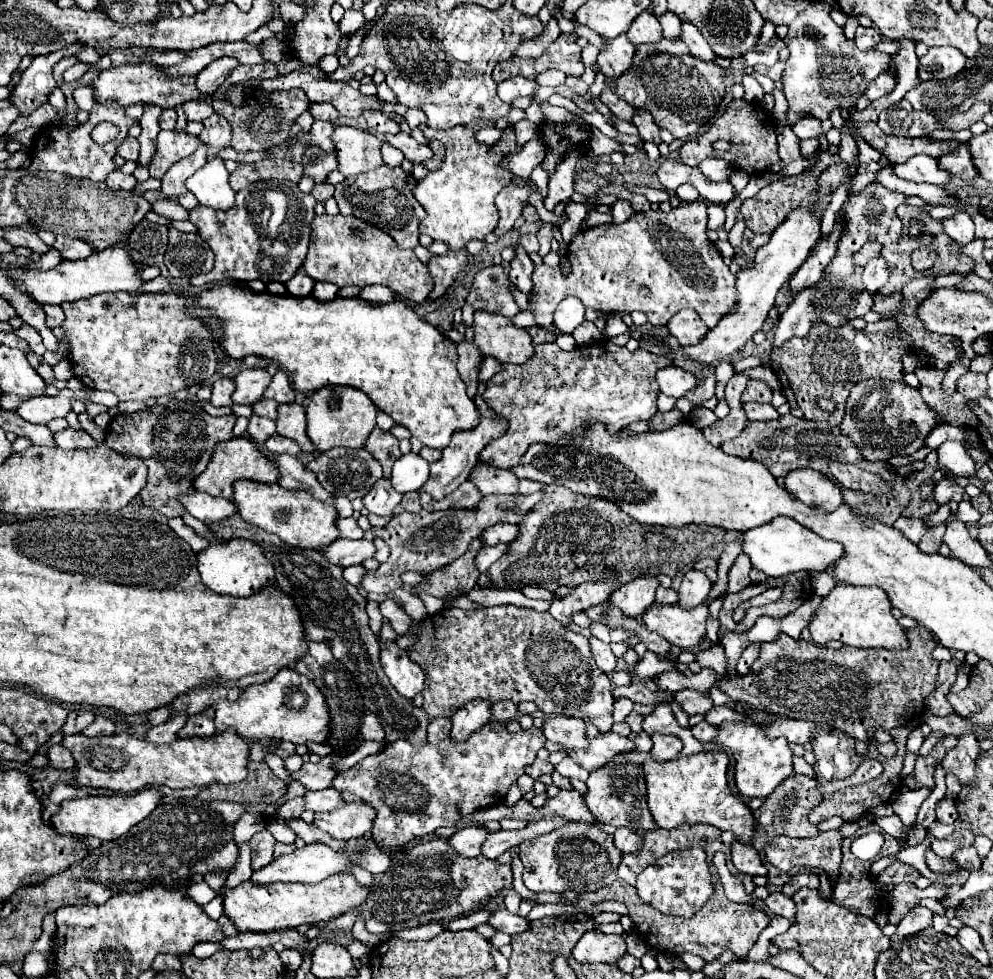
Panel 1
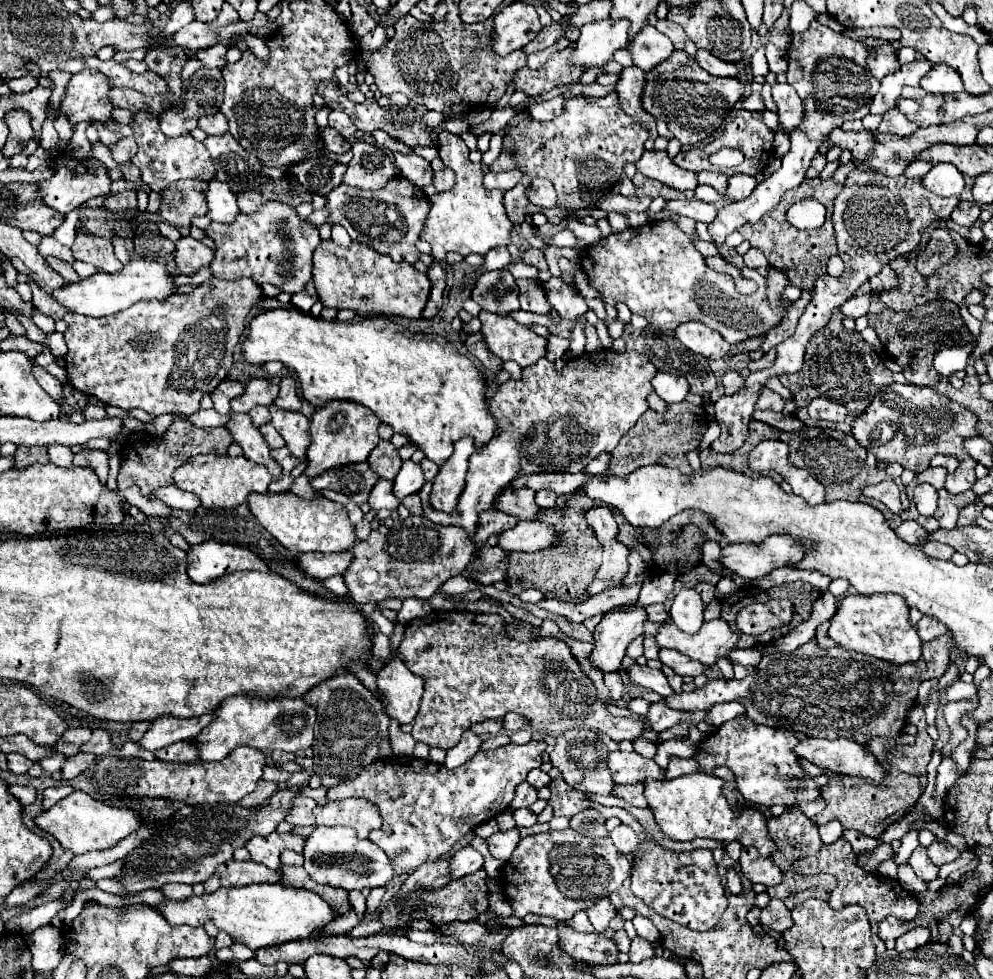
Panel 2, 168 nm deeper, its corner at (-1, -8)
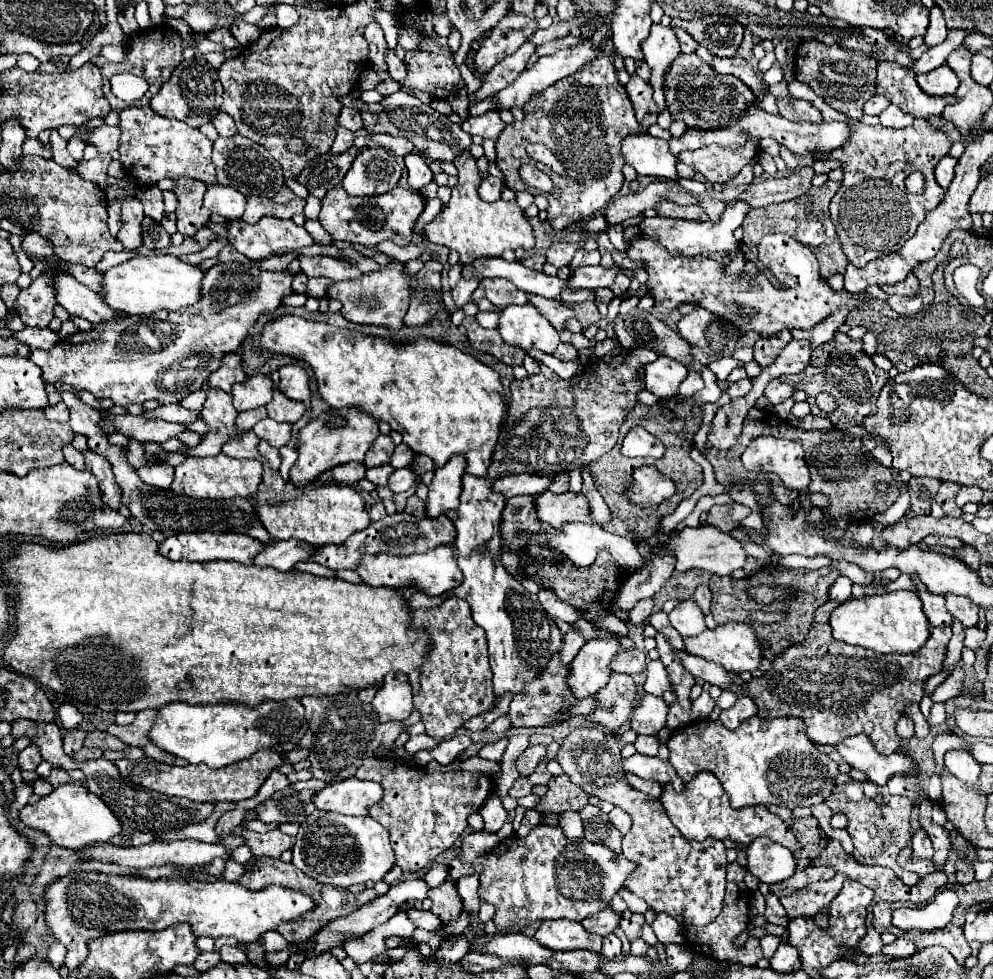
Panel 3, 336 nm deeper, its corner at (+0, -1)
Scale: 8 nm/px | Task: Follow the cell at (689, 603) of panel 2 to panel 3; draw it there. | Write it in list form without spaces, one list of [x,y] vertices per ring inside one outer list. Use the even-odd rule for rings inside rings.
[[[691,597],[681,599],[677,603],[677,607],[669,613],[669,621],[679,631],[681,637],[697,635],[697,633],[703,633],[707,629],[705,619],[703,619],[703,611],[699,609],[699,605]]]

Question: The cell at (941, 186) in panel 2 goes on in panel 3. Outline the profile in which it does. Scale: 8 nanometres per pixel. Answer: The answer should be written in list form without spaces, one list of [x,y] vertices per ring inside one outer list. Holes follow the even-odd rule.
[[[945,155],[945,157],[937,163],[937,167],[935,167],[937,183],[939,183],[943,189],[947,189],[947,187],[951,185],[951,181],[953,181],[953,167],[955,167],[955,163],[957,163],[957,159]]]

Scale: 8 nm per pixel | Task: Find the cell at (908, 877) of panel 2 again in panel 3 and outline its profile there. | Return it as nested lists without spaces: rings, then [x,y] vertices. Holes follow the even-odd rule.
[[[919,769],[903,773],[903,775],[893,775],[889,779],[889,785],[885,785],[885,787],[873,785],[871,781],[841,783],[825,799],[825,803],[833,809],[833,813],[845,813],[849,819],[849,835],[851,835],[853,845],[855,845],[853,857],[865,865],[891,867],[908,886],[915,885],[919,881],[919,876],[899,867],[897,855],[911,839],[909,815],[911,815],[913,805],[919,801],[919,787],[917,785],[919,785]]]

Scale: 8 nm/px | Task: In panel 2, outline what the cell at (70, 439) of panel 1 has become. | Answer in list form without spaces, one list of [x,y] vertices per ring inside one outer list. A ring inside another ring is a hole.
[[[86,450],[86,452],[74,456],[74,466],[92,468],[98,474],[98,478],[102,480],[102,484],[106,486],[106,478],[108,478],[108,470],[110,470],[108,460],[110,460],[110,456],[104,450]]]

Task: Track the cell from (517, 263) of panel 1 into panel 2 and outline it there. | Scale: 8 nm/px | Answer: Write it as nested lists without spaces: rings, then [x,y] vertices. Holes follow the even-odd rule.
[[[516,280],[520,288],[520,304],[522,310],[526,312],[536,312],[536,314],[550,314],[552,306],[548,304],[542,288],[538,286],[538,280]]]

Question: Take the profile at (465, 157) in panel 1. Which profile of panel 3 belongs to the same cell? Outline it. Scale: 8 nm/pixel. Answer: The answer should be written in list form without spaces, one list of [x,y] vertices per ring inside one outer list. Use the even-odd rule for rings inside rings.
[[[461,151],[455,159],[453,165],[459,171],[459,183],[453,187],[451,201],[443,205],[441,213],[425,225],[423,235],[427,241],[435,245],[445,245],[449,249],[455,249],[459,253],[459,261],[463,265],[471,265],[473,261],[481,257],[491,257],[491,255],[501,255],[505,249],[531,249],[535,245],[533,229],[523,215],[523,211],[517,207],[515,201],[495,201],[495,203],[485,203],[479,197],[479,183],[481,183],[481,173],[477,169],[475,159],[471,157],[469,151]]]

